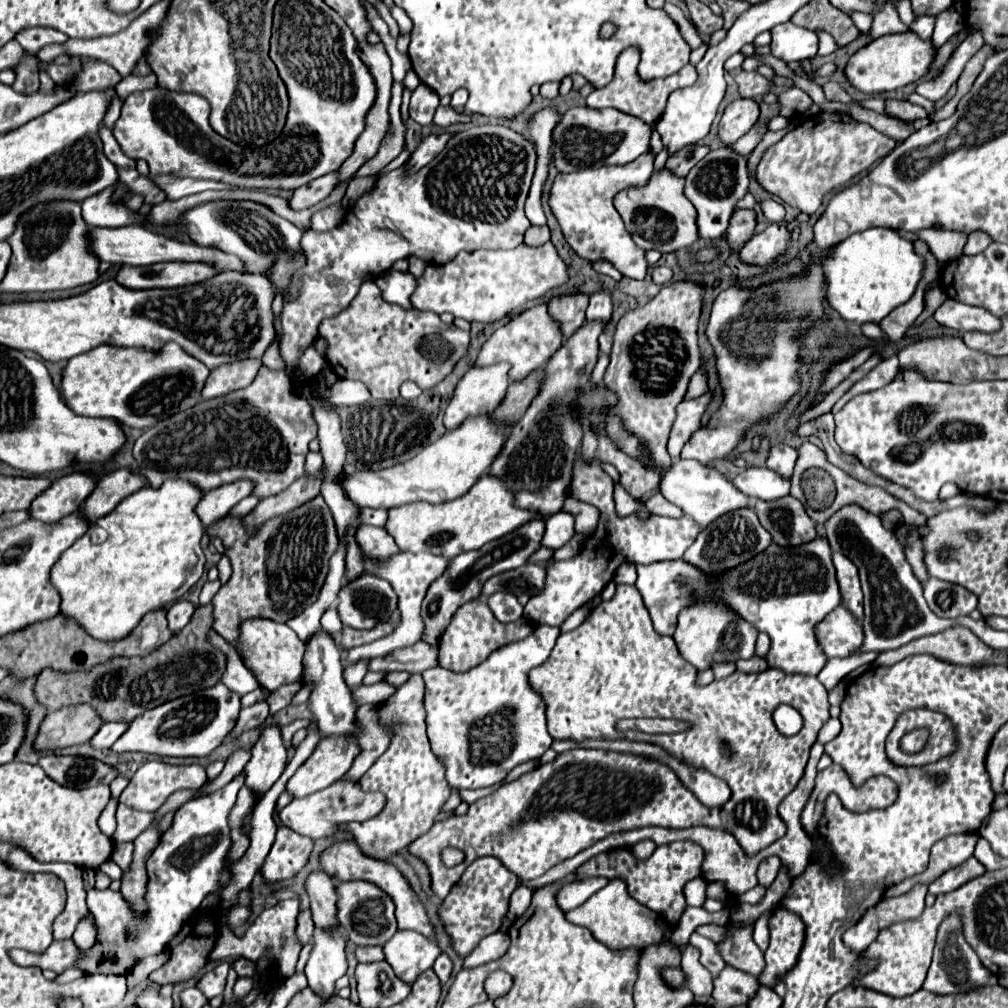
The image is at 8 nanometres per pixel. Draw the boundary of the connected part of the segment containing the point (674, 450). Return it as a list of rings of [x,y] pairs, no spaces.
[[[703,394],[701,398],[689,400],[689,402],[681,402],[677,406],[677,420],[673,424],[673,430],[669,434],[669,444],[667,444],[667,452],[673,460],[679,458],[683,446],[687,444],[687,440],[691,438],[693,432],[697,432],[701,428],[701,416],[705,412],[705,408],[709,406],[711,396]]]

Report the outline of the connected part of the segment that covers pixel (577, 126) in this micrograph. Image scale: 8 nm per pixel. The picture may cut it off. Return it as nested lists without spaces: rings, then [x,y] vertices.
[[[571,108],[553,130],[553,164],[559,172],[601,168],[603,164],[629,164],[649,150],[653,126],[619,110]]]

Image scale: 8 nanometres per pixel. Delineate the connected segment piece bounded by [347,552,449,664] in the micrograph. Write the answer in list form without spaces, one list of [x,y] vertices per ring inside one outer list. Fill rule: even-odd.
[[[401,552],[397,556],[393,556],[393,560],[389,560],[389,564],[381,564],[381,568],[377,568],[377,564],[373,564],[373,560],[369,560],[371,564],[371,570],[373,574],[385,578],[393,590],[397,592],[399,596],[399,612],[401,612],[401,622],[399,626],[389,634],[385,636],[383,640],[375,640],[371,644],[363,644],[363,646],[357,646],[357,648],[351,648],[347,652],[347,662],[353,664],[353,662],[359,662],[359,660],[371,660],[375,656],[387,656],[389,652],[397,650],[397,648],[405,648],[405,646],[411,646],[415,642],[421,640],[421,632],[423,632],[423,624],[421,624],[421,616],[419,616],[419,610],[421,610],[421,602],[427,594],[427,588],[449,568],[449,558],[445,556],[433,556],[433,554],[411,554],[411,552]]]

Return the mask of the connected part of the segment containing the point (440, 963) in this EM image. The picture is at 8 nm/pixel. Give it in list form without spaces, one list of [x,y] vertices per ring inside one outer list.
[[[441,954],[437,960],[435,960],[435,964],[433,964],[433,970],[435,970],[435,974],[439,976],[439,980],[441,980],[441,986],[449,980],[449,976],[451,976],[451,970],[453,970],[453,962],[451,962],[451,958],[447,956],[447,954]]]

